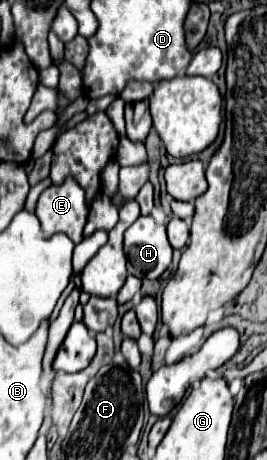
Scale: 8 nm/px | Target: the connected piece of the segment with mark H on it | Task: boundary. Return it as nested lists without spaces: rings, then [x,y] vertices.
[[[140,215],[124,233],[124,253],[130,275],[138,279],[158,279],[172,261],[166,227],[156,223],[150,215]]]

